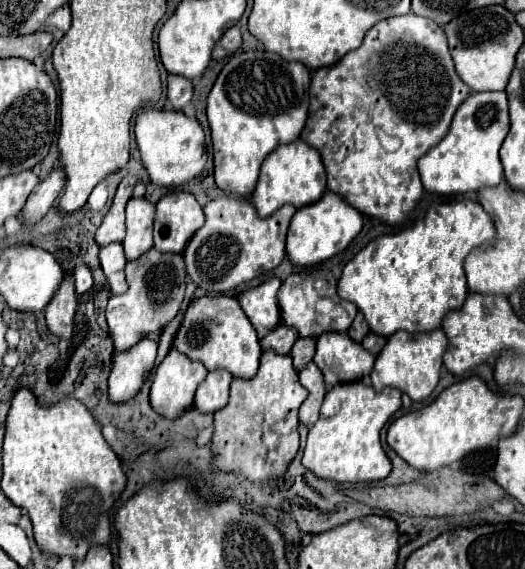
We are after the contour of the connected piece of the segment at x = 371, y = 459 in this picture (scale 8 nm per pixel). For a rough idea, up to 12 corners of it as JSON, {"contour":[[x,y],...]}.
{"contour":[[335,385],[303,467],[335,483],[381,481],[379,445],[401,391]]}

